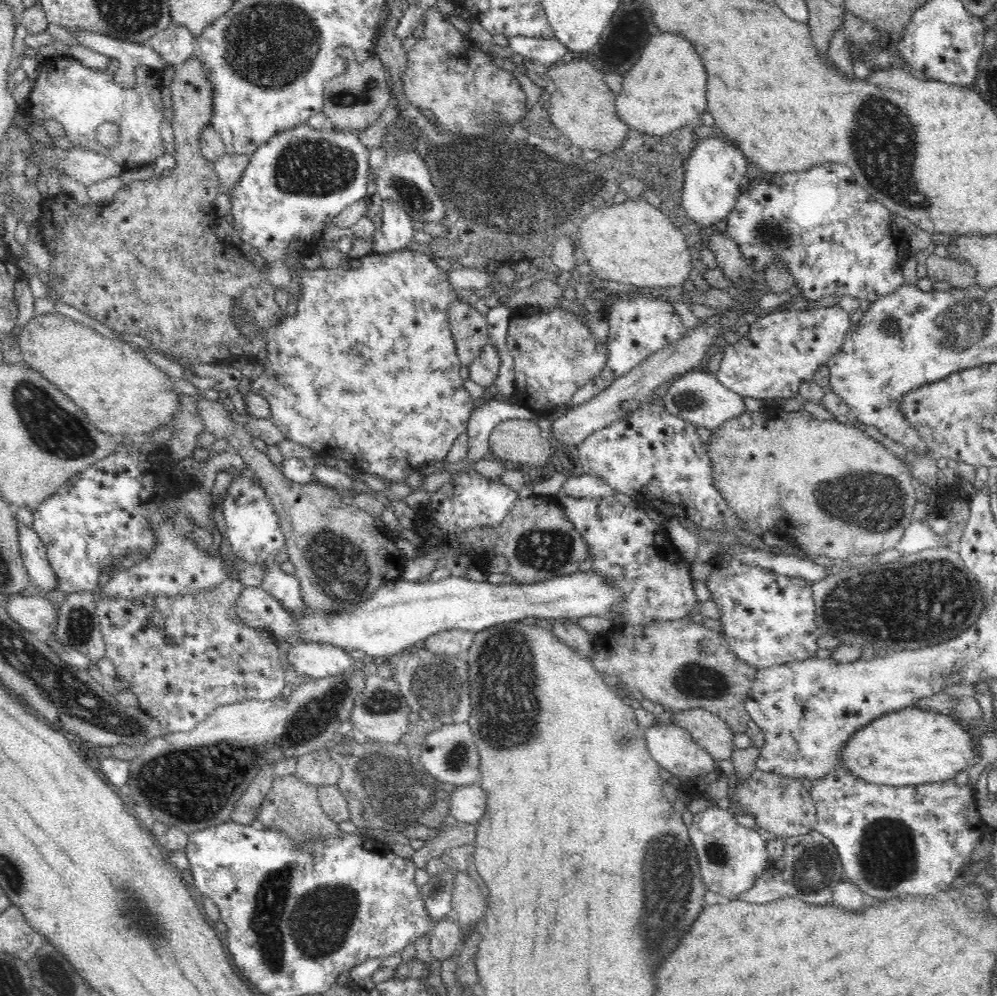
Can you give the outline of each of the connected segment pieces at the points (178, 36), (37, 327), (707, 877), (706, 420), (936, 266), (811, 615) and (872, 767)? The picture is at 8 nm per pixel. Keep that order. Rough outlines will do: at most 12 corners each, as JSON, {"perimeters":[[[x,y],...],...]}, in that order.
{"perimeters":[[[170,24],[146,44],[175,67],[193,55],[195,38]],[[62,313],[20,356],[92,426],[140,439],[174,420],[173,377]],[[733,809],[693,815],[707,890],[736,899],[768,868],[764,837]],[[717,375],[678,376],[661,403],[665,411],[715,430],[748,411],[743,397]],[[932,253],[926,260],[931,282],[970,288],[977,270],[956,258]],[[727,556],[706,582],[730,651],[814,658],[812,583]],[[918,706],[840,748],[870,784],[944,782],[978,761],[951,715]]]}

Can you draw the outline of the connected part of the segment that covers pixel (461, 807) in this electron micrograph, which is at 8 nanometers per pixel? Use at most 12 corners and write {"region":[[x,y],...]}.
{"region":[[479,784],[456,787],[450,798],[457,821],[477,824],[487,808]]}

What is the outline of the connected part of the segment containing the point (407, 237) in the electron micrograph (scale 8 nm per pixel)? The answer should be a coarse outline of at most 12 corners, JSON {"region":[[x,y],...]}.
{"region":[[384,199],[375,253],[400,251],[414,241],[410,215]]}

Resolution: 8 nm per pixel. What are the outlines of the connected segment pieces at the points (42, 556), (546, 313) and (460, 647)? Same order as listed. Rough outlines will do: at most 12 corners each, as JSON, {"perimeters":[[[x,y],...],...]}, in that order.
{"perimeters":[[[18,523],[21,557],[33,585],[58,586],[37,532]],[[561,307],[516,308],[518,404],[545,415],[603,372],[607,345]],[[460,629],[432,634],[419,645],[426,651],[463,656],[475,633]]]}

